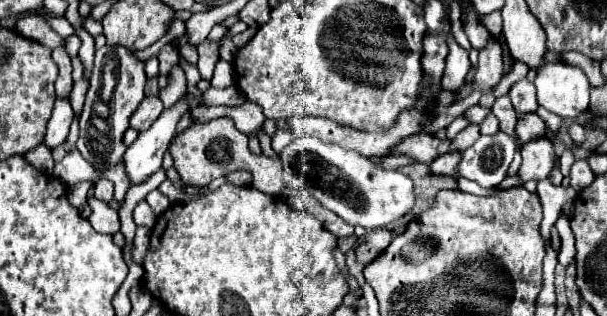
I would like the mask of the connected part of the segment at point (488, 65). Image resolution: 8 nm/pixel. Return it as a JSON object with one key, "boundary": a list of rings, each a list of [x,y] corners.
{"boundary":[[[492,38],[488,42],[488,46],[480,52],[480,62],[476,68],[476,74],[472,78],[472,86],[474,92],[482,92],[480,98],[480,106],[491,109],[494,104],[494,96],[492,96],[492,88],[502,80],[504,74],[504,64],[502,64],[502,46]]]}

